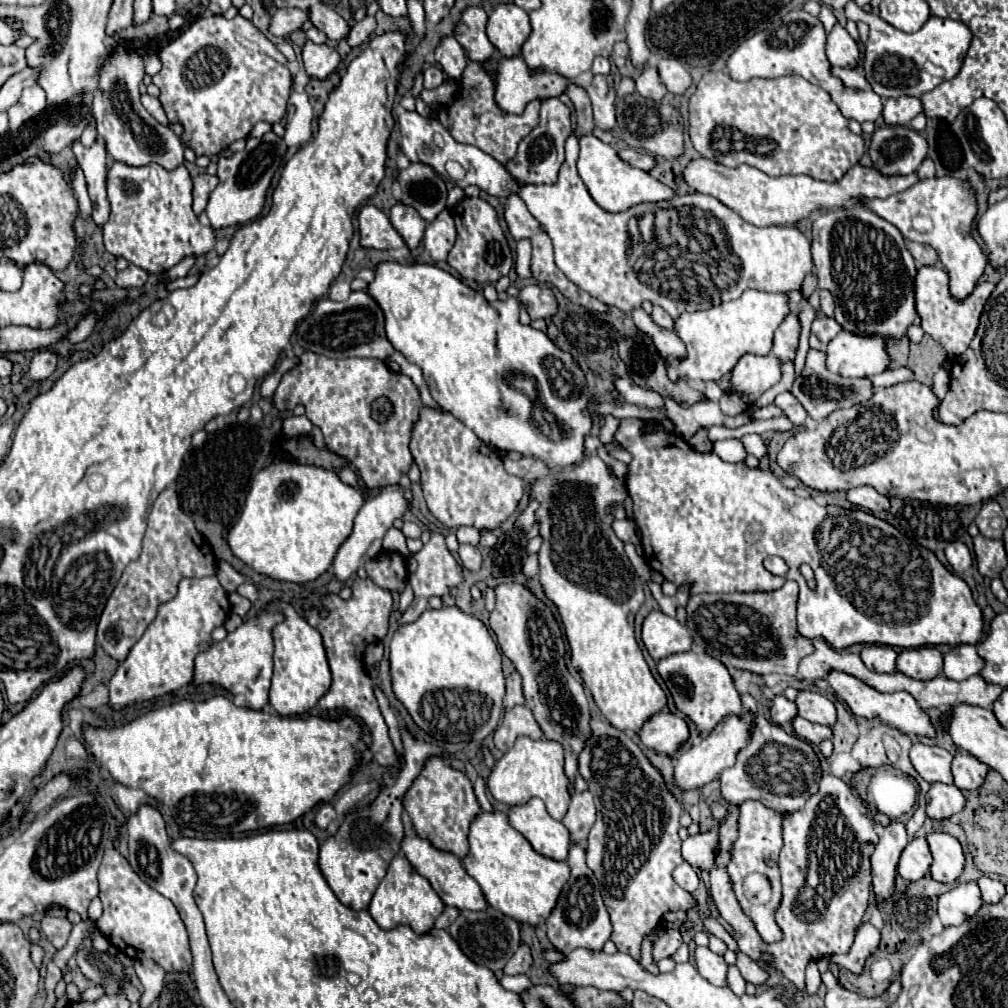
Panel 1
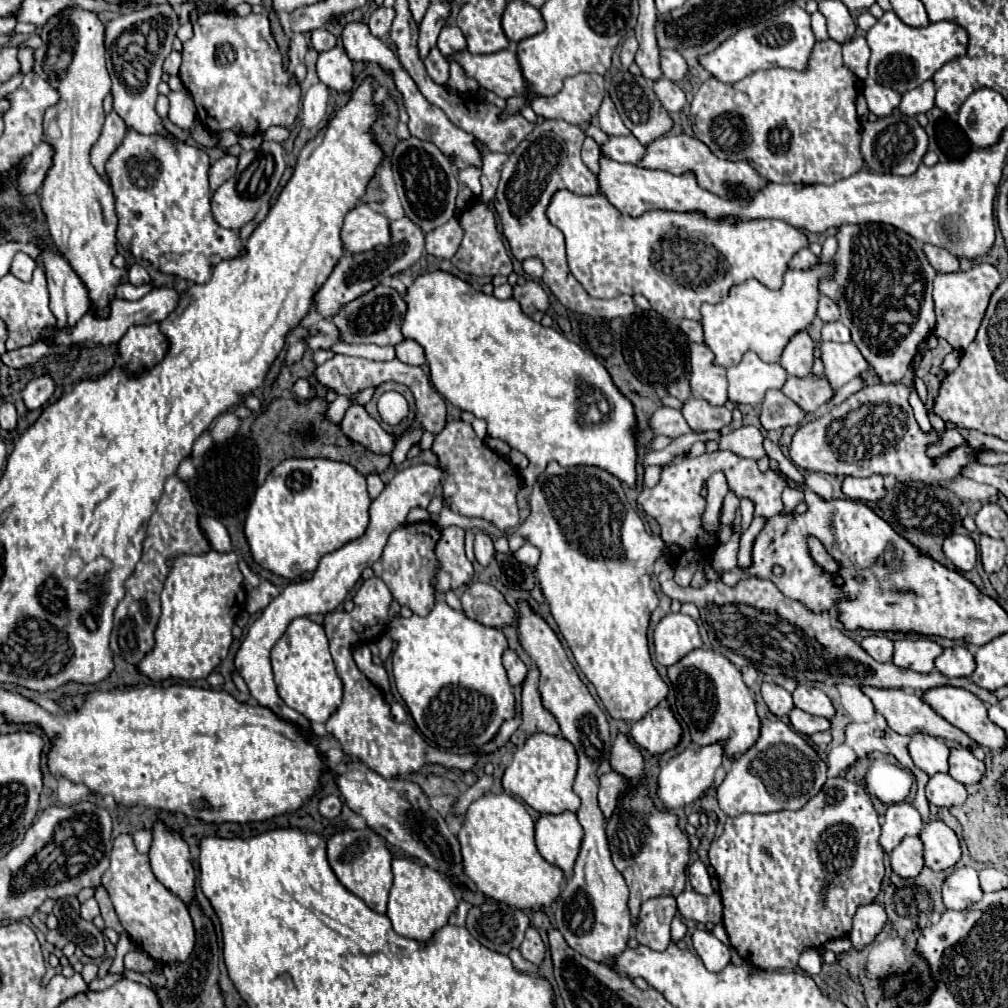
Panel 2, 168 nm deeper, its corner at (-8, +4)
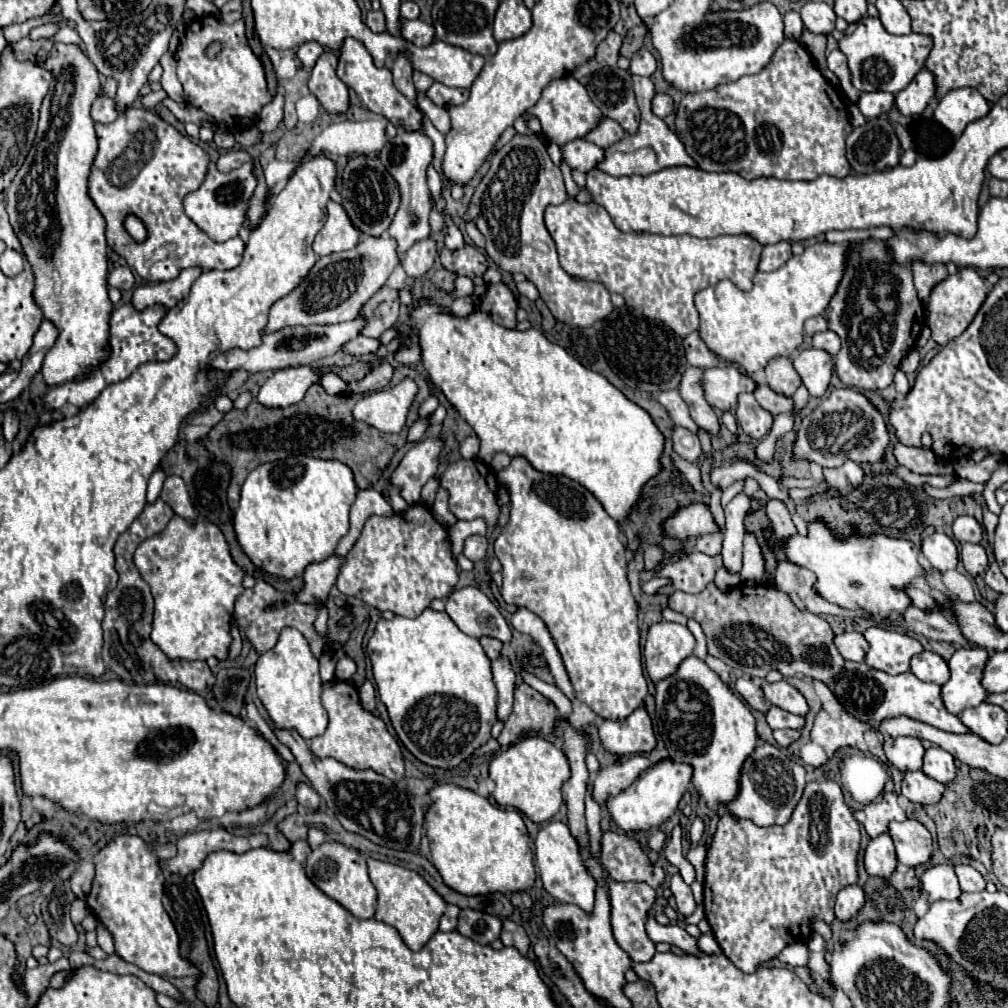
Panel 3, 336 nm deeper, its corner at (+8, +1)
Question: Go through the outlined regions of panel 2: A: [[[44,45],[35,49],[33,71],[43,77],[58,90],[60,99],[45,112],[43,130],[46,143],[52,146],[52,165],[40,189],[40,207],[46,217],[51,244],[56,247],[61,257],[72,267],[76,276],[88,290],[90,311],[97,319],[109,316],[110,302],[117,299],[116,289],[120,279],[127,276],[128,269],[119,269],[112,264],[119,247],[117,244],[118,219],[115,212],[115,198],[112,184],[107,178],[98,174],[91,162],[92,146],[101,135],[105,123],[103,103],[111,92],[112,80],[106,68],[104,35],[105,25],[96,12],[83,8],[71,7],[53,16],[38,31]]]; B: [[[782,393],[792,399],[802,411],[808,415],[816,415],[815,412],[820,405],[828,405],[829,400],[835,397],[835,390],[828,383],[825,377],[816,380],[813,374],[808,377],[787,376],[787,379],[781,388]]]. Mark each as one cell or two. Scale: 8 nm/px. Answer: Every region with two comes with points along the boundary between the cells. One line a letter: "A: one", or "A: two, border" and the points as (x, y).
A: one
B: one

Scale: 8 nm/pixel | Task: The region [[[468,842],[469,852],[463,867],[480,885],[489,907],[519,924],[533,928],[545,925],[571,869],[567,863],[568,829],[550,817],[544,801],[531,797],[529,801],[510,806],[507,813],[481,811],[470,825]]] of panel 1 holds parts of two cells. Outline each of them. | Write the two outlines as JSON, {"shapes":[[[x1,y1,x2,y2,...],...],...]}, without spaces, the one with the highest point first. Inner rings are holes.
{"shapes":[[[531,797,529,801,512,805,507,816,510,825,528,839,535,851,551,859,567,860,568,829,561,821,550,817,542,799]],[[481,811,470,825,469,852,463,867,484,893,489,907,498,909,519,924,545,925,564,884,571,875,567,860,551,859,535,851,528,839,512,827,507,813]]]}

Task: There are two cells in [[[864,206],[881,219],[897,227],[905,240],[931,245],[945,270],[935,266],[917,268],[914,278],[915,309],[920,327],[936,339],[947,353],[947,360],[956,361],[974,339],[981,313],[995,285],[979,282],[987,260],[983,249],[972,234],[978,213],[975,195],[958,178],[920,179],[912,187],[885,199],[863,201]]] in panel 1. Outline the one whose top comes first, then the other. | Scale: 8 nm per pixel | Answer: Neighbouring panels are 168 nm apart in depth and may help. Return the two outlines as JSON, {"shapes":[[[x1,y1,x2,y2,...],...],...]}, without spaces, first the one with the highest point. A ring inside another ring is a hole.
{"shapes":[[[937,177,920,179,912,187,885,199,863,201,864,206,881,219,897,227,905,240,931,245,944,264,949,278,950,295,966,300,976,289,985,271,987,260,983,249,972,234,974,218,978,213,975,195,958,178]],[[935,266,917,268,914,278,914,298,920,327,925,334,936,339,936,342,944,347,947,360,953,363,970,347,979,326,981,313,995,285,990,282,979,282,976,284,975,291,966,300,956,300,950,295,948,282,949,278,945,270]]]}

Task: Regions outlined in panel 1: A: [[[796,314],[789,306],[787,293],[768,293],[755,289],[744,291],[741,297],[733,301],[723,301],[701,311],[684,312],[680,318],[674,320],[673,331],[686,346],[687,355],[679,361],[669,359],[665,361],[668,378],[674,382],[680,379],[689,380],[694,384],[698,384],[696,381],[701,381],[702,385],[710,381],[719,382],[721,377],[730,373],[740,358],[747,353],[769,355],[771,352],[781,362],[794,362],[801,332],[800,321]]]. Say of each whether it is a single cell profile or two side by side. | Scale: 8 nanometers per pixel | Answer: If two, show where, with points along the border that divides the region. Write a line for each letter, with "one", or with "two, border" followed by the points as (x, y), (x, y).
A: two, border (792, 309), (775, 328), (771, 351)

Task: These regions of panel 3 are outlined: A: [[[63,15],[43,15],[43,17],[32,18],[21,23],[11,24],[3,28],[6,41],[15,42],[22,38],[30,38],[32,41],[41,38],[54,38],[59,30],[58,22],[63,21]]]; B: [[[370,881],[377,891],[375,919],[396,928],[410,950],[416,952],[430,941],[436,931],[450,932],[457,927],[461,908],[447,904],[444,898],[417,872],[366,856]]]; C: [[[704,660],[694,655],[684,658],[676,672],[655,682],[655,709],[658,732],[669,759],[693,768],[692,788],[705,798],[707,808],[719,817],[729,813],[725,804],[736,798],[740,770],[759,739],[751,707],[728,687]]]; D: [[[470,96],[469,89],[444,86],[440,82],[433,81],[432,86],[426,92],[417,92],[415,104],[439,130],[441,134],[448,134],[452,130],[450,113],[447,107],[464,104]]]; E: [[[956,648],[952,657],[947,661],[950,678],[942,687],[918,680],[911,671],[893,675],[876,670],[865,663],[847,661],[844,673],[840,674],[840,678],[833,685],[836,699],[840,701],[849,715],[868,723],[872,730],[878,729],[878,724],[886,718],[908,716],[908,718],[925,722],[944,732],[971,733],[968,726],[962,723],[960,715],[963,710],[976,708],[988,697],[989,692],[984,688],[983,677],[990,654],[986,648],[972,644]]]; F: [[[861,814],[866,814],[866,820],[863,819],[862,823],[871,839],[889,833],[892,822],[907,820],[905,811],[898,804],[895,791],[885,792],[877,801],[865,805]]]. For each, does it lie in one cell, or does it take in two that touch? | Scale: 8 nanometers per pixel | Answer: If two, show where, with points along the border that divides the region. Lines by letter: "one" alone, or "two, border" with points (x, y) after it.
A: two, border (57, 22), (47, 21), (41, 25), (36, 25), (28, 33), (28, 36)
B: two, border (447, 904), (438, 921), (439, 930)
C: one
D: two, border (425, 92), (437, 105), (446, 107)
E: two, border (941, 687), (943, 704), (959, 716)
F: one

